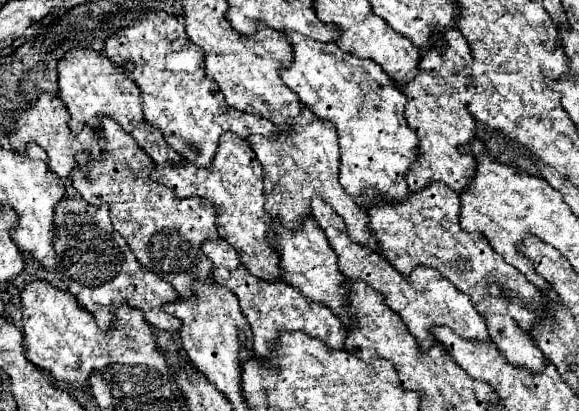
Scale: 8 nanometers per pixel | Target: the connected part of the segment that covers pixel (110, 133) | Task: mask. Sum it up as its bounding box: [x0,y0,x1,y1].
[71,116,217,296]

